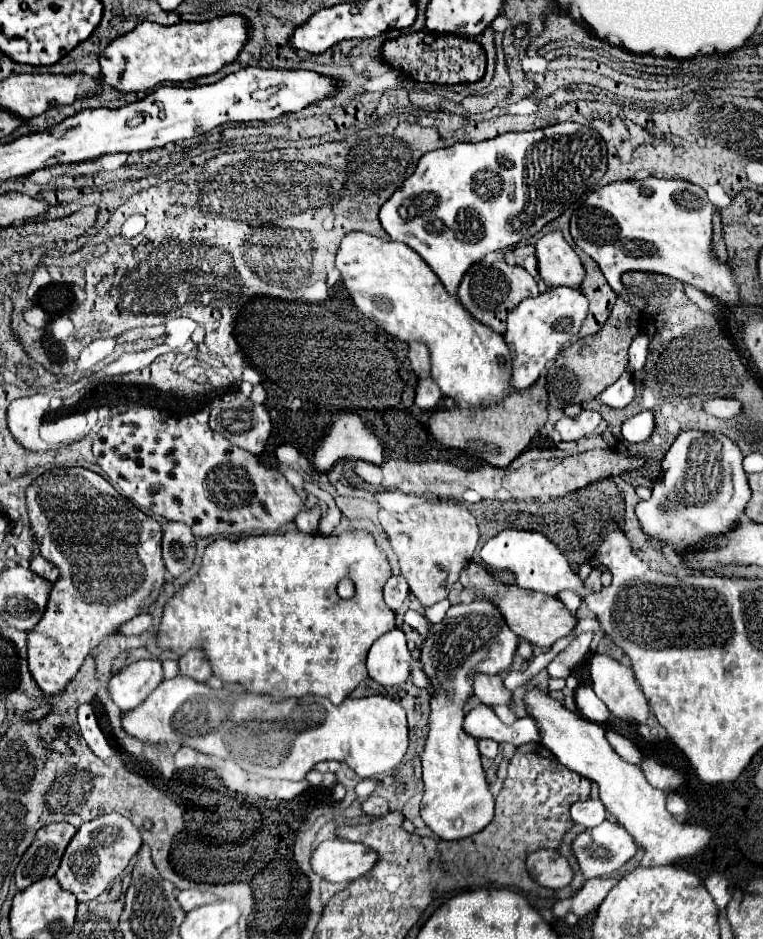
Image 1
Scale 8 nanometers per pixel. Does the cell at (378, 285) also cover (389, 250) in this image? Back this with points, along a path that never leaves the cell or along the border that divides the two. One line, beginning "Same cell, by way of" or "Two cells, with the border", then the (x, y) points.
Same cell, by way of (387, 269)

